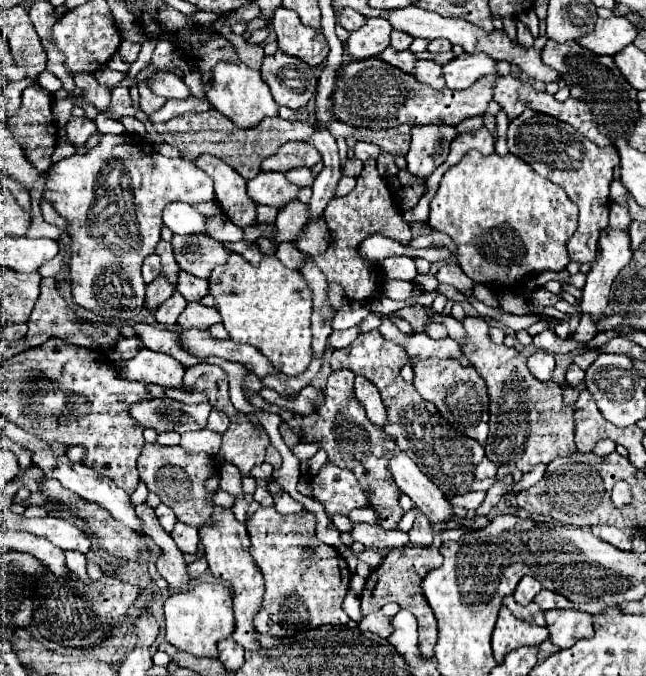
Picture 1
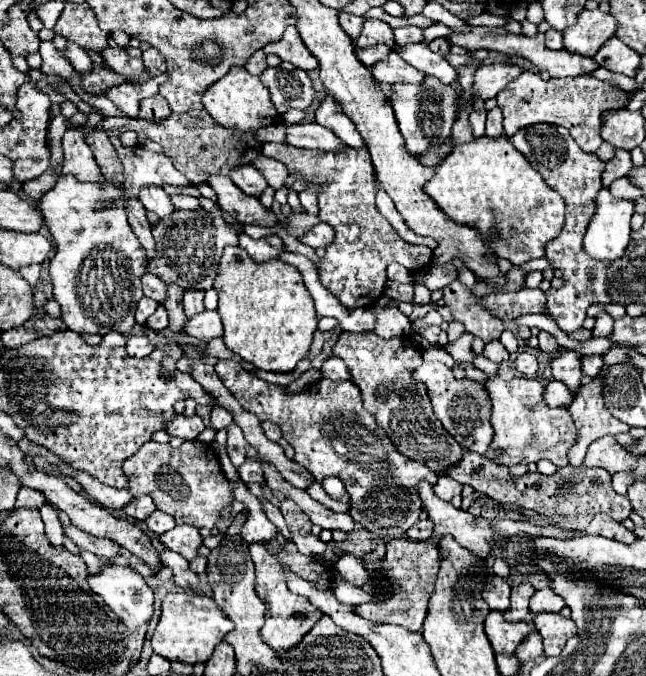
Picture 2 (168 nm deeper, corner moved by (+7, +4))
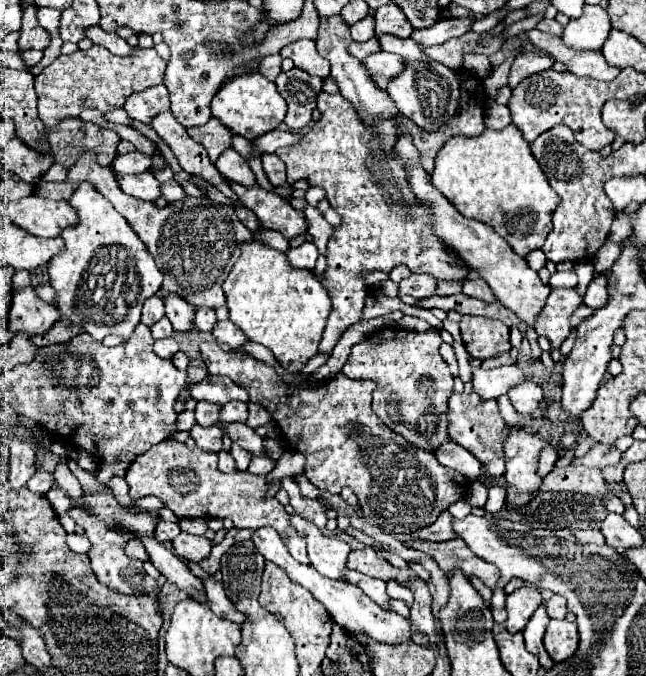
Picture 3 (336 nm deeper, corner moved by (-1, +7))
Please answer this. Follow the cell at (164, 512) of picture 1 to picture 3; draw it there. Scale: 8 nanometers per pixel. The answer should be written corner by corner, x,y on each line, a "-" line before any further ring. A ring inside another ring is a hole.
160,520
158,528
156,528
156,532
154,532
154,538
156,538
158,542
172,542
172,538
176,538
176,534
180,534
178,524

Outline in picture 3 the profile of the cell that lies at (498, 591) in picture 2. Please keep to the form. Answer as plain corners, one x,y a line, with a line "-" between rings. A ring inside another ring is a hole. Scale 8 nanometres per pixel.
454,538
454,540
448,540
448,542
406,540
404,546
430,554
444,572
458,568
468,576
480,578
492,590
498,586
500,572
496,570
496,566
484,562
482,558
476,558
476,554
472,554
472,550
468,550
468,546
464,544
462,538

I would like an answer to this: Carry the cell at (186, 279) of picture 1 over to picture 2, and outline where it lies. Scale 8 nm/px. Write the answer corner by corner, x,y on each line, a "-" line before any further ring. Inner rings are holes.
192,289
192,291
184,291
184,299
182,299
182,305
184,305
184,313
190,317
194,313
200,313
204,309
204,291
200,289

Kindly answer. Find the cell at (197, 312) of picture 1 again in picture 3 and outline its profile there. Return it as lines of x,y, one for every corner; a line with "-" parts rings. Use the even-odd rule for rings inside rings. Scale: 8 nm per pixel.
230,320
216,322
212,334
218,340
218,344
228,344
228,348
240,348
242,344
248,342
244,338
244,332
240,332
240,328
234,322
230,322

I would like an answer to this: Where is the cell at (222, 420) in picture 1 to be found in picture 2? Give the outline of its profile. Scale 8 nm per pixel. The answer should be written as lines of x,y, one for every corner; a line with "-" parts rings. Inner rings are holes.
220,405
212,407
210,423
212,423
212,427
214,427
216,431
218,431
218,429
226,429
230,421
232,421
232,413
230,413
230,411
226,411
226,409
224,409
224,407
220,407

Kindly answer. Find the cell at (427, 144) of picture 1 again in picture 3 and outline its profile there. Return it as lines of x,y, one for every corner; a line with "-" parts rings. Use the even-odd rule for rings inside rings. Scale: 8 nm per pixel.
408,62
404,64
404,70
388,82
388,94
396,102
398,110
416,122
422,130
440,130
448,124
448,120
458,110
460,100
460,84
452,70
448,70
444,64
438,62

